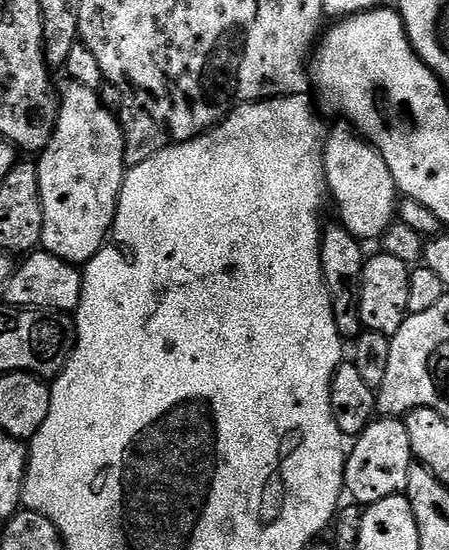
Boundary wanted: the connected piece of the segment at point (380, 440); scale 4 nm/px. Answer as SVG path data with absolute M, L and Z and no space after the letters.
M377 416L364 432L352 439L345 460L345 489L356 505L364 508L387 496L404 494L407 480L411 477L411 468L415 464L411 436L404 421L397 416Z

